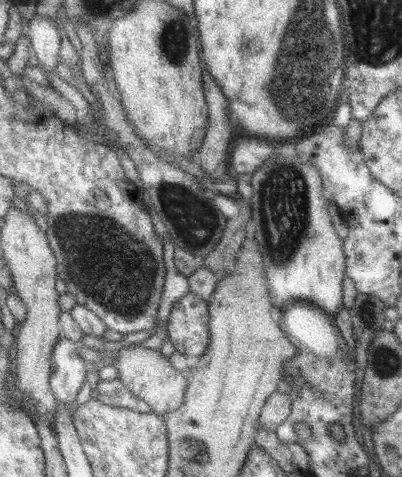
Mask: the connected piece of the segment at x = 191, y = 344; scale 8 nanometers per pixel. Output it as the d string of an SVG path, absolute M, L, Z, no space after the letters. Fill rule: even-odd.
M189 293L172 308L168 320L168 337L176 351L186 357L202 357L210 344L209 302Z

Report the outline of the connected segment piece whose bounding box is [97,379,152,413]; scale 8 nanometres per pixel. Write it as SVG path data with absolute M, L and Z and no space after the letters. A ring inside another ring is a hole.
M120 379L100 380L97 385L98 400L102 404L120 406L140 413L152 413L152 408L131 391Z

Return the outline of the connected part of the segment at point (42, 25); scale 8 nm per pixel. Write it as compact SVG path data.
M37 14L31 21L33 50L45 72L56 71L62 62L62 32L58 19Z

